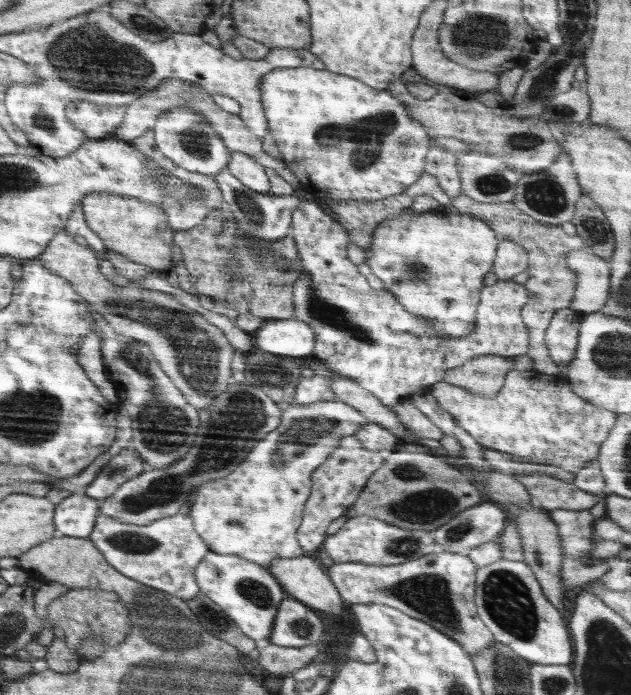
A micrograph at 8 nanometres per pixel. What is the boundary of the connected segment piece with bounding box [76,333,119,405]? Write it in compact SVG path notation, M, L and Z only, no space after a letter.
M91 333L82 337L76 350L76 360L85 375L99 386L102 396L117 405L118 393L115 386L105 376L100 343L101 338L95 334Z

